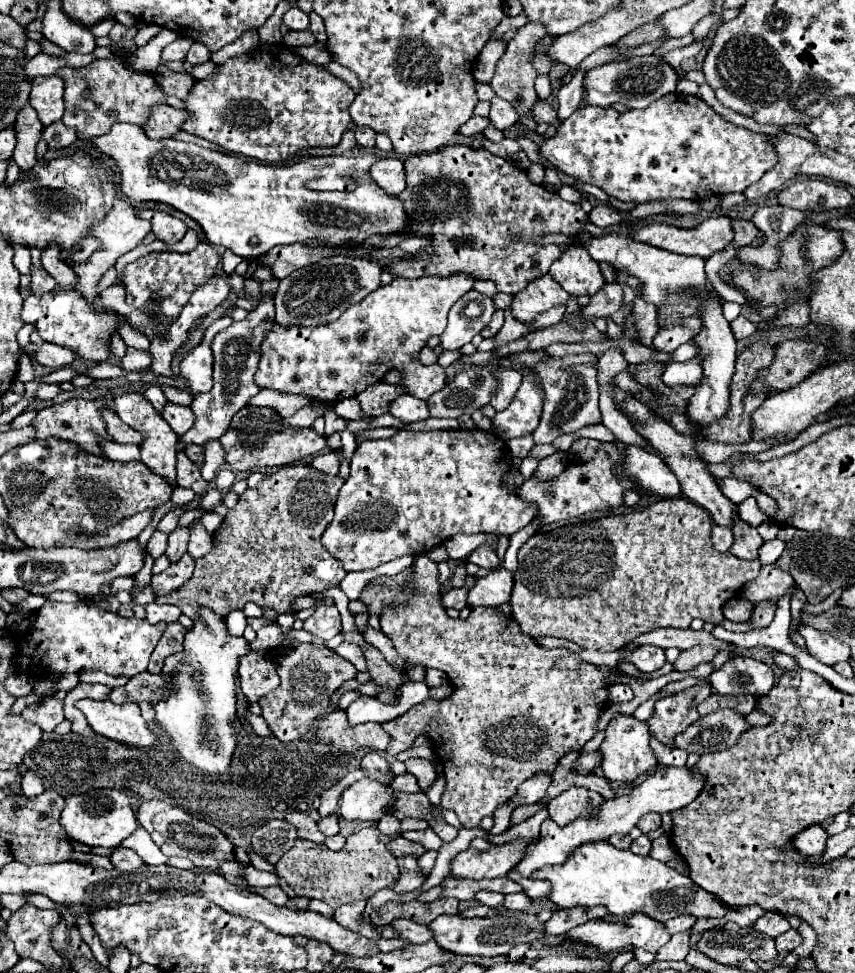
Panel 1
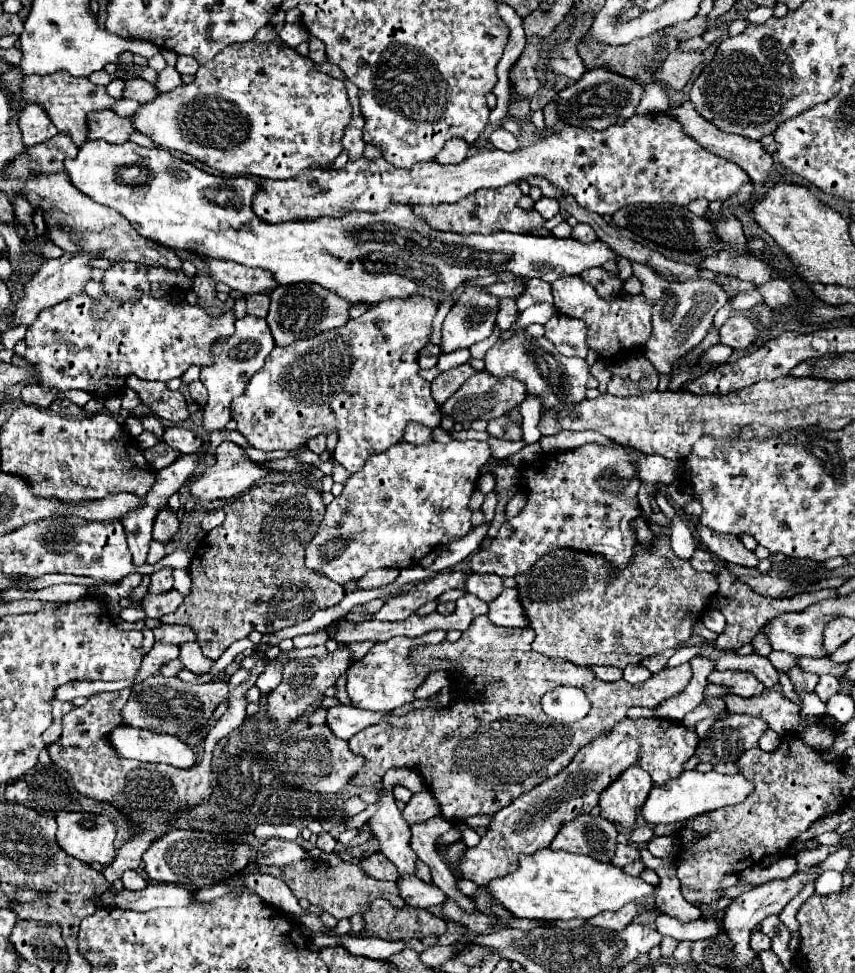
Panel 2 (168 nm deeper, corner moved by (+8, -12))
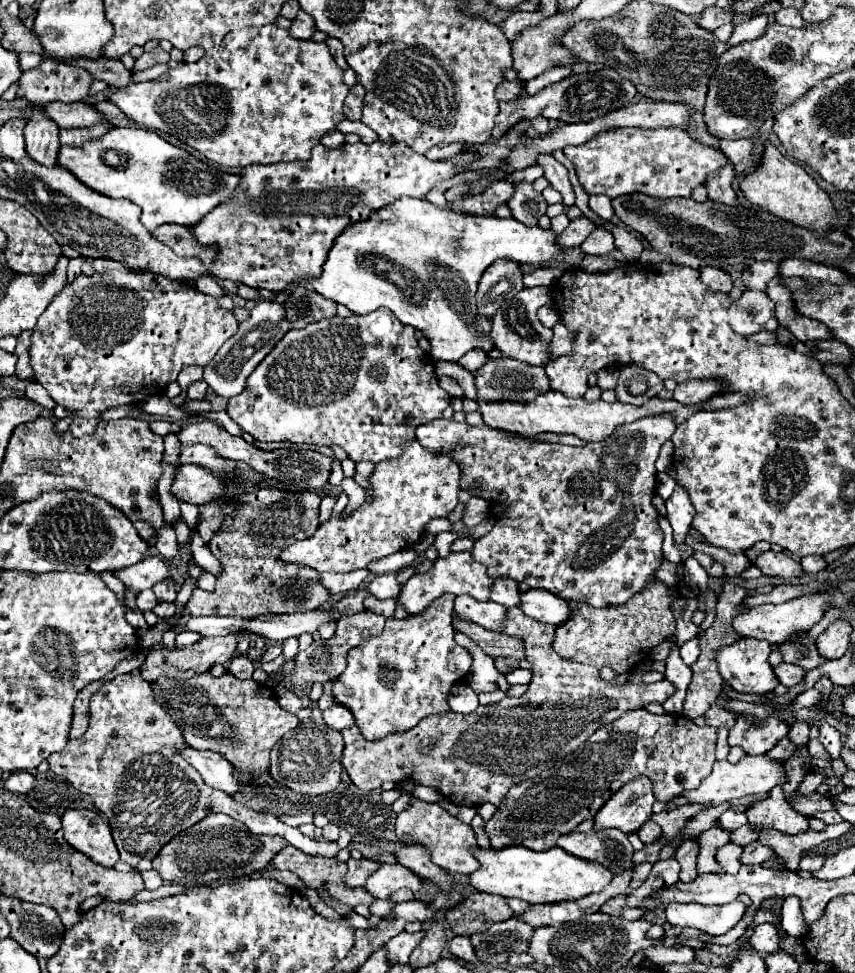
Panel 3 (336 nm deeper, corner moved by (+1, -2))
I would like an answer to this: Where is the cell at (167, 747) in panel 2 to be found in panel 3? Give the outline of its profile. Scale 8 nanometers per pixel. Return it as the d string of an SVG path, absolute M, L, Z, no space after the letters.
M194 748L182 750L182 756L184 760L188 760L188 764L192 764L200 772L202 780L208 786L222 790L228 796L240 792L240 780L236 778L236 770L224 756L216 752L200 752Z

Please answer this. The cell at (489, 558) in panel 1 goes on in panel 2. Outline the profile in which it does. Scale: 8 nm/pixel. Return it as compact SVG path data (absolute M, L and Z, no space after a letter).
M471 572L465 586L467 586L467 592L475 594L483 602L489 602L489 600L493 600L501 592L503 582L501 582L501 576L497 576L497 574L485 574L485 576L481 576L481 574Z

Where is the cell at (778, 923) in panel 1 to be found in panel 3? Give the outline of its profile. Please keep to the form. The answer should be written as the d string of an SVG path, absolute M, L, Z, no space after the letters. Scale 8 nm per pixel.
M760 924L752 934L752 948L756 952L776 952L778 950L778 930L772 924Z

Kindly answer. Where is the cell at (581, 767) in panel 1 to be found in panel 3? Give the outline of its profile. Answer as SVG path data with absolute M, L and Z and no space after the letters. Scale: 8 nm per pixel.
M648 710L622 714L618 720L598 728L584 746L578 746L554 768L512 786L496 814L484 824L490 846L500 850L518 844L530 850L550 850L560 836L594 818L614 792L638 776L652 780L652 792L658 802L670 802L682 796L684 790L700 786L712 772L716 734L716 728L696 726L682 716L656 716Z

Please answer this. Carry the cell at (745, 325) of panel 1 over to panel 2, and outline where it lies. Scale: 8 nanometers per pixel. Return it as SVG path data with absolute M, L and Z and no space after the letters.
M735 314L721 328L721 344L731 348L747 348L757 336L757 326L751 318Z

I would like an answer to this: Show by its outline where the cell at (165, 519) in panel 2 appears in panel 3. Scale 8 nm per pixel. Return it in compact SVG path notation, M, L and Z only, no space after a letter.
M166 524L162 526L162 530L160 530L160 534L158 534L156 550L158 550L158 554L160 554L164 560L168 560L168 562L172 562L174 556L178 554L176 534L174 534L174 530L172 530L170 526L166 526Z

